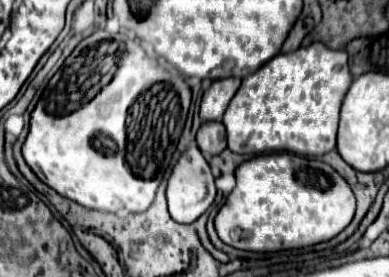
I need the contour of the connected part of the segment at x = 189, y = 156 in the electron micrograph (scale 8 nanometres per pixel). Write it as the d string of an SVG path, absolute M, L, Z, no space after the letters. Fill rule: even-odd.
M197 147L187 149L177 165L171 171L169 177L169 185L167 185L167 203L169 203L169 215L173 221L181 223L181 225L189 225L193 221L197 221L215 201L215 181L213 181L213 173L209 169L209 163L203 159L201 151Z

